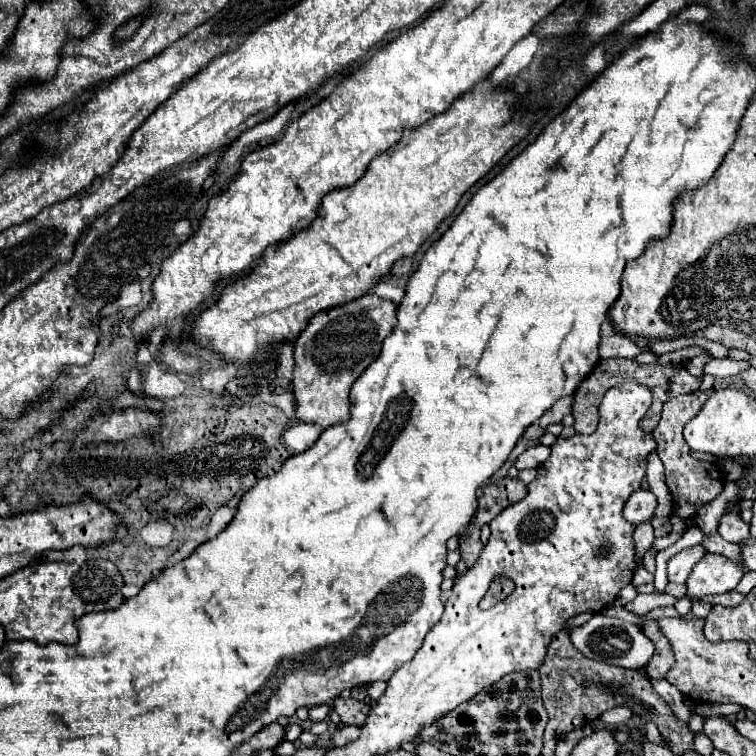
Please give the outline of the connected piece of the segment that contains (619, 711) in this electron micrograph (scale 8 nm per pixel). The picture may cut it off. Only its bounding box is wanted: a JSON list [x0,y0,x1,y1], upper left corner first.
[600,705,632,727]

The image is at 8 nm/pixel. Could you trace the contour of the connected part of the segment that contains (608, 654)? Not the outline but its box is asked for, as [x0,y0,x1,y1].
[570,613,654,669]

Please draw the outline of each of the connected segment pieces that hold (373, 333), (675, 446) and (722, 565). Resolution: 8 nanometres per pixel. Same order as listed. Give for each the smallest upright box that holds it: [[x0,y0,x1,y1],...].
[[294,295,398,429],[654,395,724,519],[686,555,740,599]]

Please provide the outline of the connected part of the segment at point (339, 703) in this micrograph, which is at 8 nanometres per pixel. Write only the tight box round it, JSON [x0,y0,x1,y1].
[334,697,370,727]

